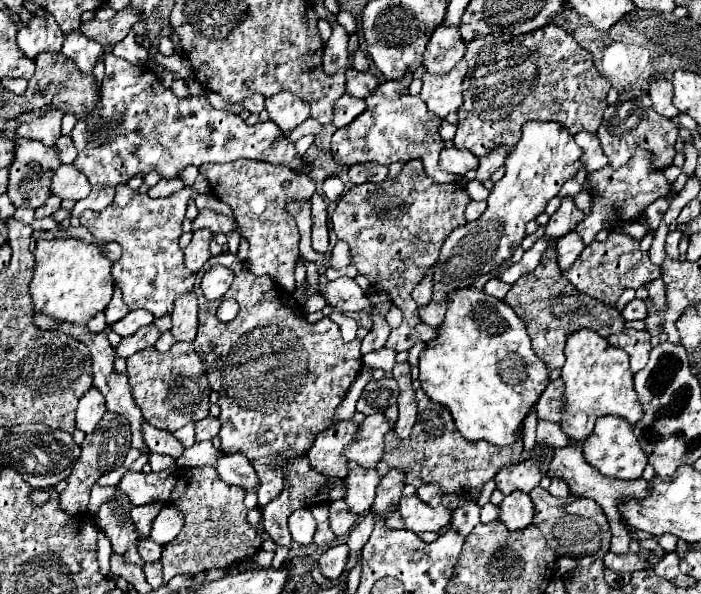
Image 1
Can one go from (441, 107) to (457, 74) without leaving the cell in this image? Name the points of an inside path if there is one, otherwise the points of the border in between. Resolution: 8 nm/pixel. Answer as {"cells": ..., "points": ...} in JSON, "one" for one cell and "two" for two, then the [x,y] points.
{"cells":"one","points":[[447,90]]}

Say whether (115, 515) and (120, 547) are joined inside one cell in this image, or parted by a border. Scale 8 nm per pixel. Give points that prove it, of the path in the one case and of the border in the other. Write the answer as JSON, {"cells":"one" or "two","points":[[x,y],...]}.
{"cells":"one","points":[[124,532]]}

